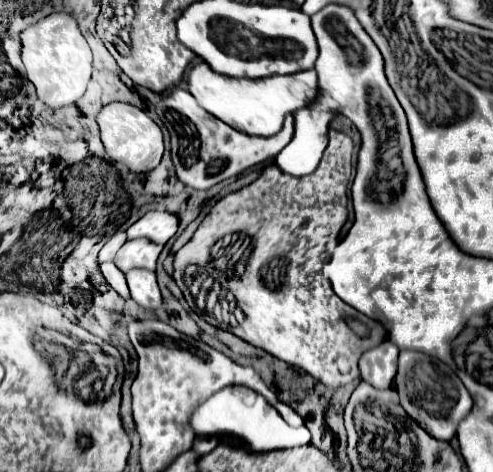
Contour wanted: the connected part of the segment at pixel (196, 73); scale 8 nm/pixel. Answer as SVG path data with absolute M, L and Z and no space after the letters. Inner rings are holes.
M196 63L188 77L188 91L196 97L196 101L214 117L226 121L232 129L238 129L246 135L262 135L270 137L282 129L282 121L294 109L308 105L318 93L318 76L314 69L306 69L302 73L290 75L272 75L262 79L248 77L230 77L224 73L216 73L208 63Z

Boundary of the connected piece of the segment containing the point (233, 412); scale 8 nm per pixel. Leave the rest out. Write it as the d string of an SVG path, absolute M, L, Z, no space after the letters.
M242 385L224 387L218 393L214 393L206 403L202 403L202 407L198 407L192 415L192 427L196 435L238 435L254 445L258 443L260 453L292 449L310 443L310 431L306 427L290 427L260 393Z

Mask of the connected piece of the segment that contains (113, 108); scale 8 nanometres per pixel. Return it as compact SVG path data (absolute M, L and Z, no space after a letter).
M108 103L98 113L98 125L102 133L102 143L112 161L126 165L134 173L146 173L158 167L164 151L162 131L142 109L130 103Z

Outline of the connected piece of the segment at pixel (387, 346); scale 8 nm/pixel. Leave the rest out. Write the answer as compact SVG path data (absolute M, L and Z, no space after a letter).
M386 339L378 347L366 351L360 361L360 373L362 381L378 387L378 389L388 389L396 377L396 365L398 361L398 347Z

